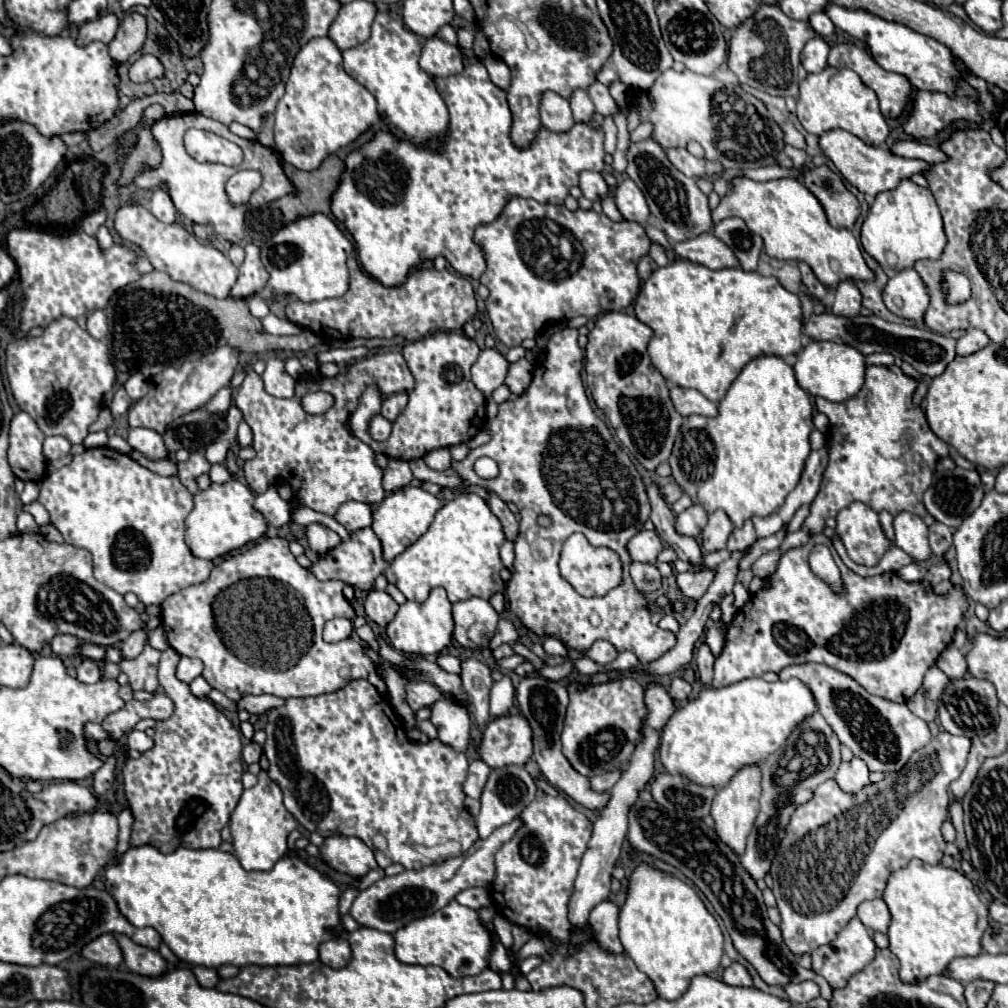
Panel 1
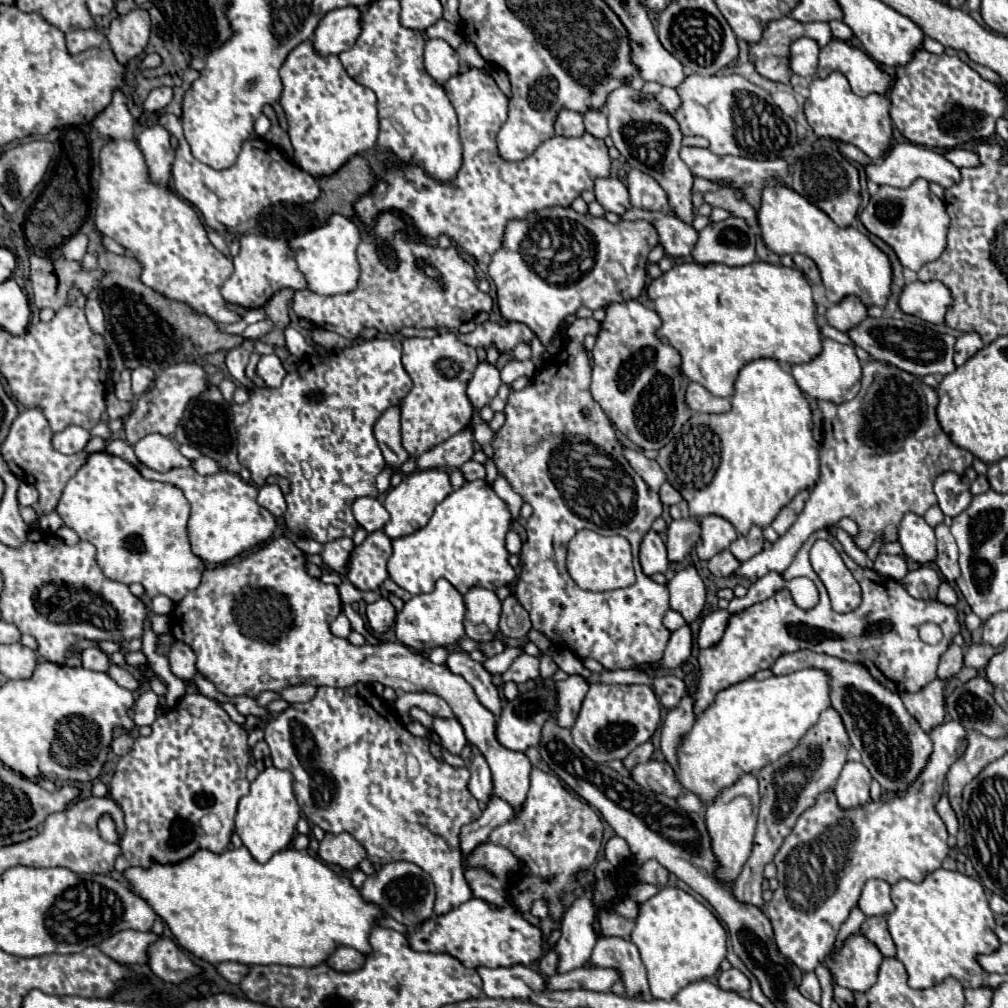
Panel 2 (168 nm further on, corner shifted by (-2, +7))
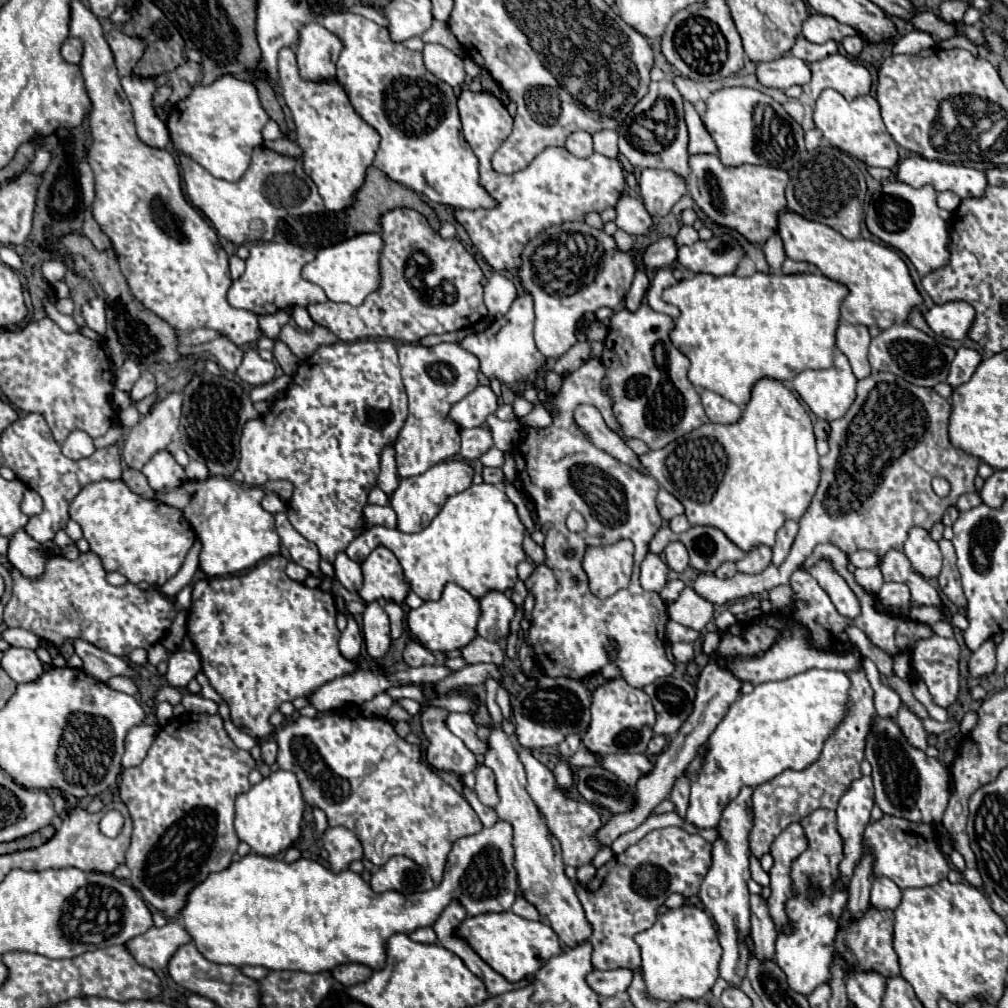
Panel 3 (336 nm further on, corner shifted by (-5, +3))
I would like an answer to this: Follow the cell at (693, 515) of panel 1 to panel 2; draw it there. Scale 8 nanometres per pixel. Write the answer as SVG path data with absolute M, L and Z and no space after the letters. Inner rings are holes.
M694 516L672 520L668 526L668 540L666 540L668 560L670 562L684 560L698 538L700 538L700 524Z

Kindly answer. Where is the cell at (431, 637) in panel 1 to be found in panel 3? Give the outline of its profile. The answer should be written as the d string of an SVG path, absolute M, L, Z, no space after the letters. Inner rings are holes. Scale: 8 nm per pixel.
M447 584L443 590L441 600L437 602L425 602L421 608L411 610L407 616L409 628L419 644L423 644L431 652L451 652L465 648L475 636L477 620L481 616L479 600L473 598L467 590L463 590L457 584Z

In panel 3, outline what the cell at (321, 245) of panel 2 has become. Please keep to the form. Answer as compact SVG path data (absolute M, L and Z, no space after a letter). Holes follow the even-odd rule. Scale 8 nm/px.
M361 234L341 244L323 248L317 252L317 258L313 262L305 264L303 278L321 286L329 300L359 306L381 284L381 270L379 270L381 248L383 248L383 240L379 234Z

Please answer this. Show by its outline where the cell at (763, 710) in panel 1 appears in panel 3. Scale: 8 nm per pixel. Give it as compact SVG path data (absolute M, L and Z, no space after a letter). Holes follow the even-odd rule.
M807 670L779 682L763 682L753 688L751 694L741 694L727 710L715 732L707 740L707 756L701 772L691 780L691 802L685 820L697 828L715 828L721 820L725 806L739 794L743 786L759 786L785 770L805 770L821 756L825 740L835 732L839 722L847 714L849 702L849 676L837 670Z

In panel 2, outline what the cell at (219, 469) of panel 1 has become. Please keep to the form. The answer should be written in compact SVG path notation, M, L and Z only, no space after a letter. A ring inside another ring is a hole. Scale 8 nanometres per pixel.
M200 456L198 460L194 460L192 468L196 472L200 472L200 474L216 474L216 472L220 472L220 466L214 460L210 460L208 456Z

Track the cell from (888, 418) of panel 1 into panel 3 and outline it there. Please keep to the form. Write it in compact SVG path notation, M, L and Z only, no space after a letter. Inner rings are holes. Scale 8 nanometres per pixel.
M875 372L859 380L855 402L843 418L831 422L829 452L819 458L819 488L809 510L799 520L799 534L781 568L771 564L761 574L749 576L737 572L725 580L715 574L699 574L693 590L711 604L727 604L749 594L769 592L781 584L789 584L791 574L803 568L803 560L811 556L817 544L833 544L845 554L869 550L879 556L879 564L889 550L903 550L911 528L931 530L961 494L975 492L973 480L979 458L951 446L947 436L949 416L951 404L945 398L933 390L913 386L899 376ZM929 476L945 478L951 484L951 494L939 498L931 488Z

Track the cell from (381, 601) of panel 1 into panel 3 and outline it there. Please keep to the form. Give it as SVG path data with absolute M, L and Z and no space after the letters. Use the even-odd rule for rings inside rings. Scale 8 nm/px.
M371 602L363 612L363 638L369 658L379 660L389 652L389 616L377 602Z

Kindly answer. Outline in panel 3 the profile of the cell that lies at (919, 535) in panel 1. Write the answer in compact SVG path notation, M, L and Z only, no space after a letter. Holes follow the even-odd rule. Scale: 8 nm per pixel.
M913 528L905 542L905 556L909 558L913 570L923 578L937 578L941 572L941 550L937 542L931 540L929 532L923 528Z

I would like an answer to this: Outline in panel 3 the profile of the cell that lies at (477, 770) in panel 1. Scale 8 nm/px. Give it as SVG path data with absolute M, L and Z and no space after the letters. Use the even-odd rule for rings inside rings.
M479 766L475 770L475 776L477 776L477 786L475 786L475 792L479 796L479 800L489 806L489 808L495 808L497 802L499 802L499 794L497 794L497 788L495 788L495 774L487 768L487 766Z

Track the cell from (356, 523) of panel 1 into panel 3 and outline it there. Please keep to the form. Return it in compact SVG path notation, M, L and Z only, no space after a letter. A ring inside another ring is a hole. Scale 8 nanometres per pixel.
M389 504L385 506L365 506L363 510L367 522L371 526L387 526L387 528L397 528L397 514Z

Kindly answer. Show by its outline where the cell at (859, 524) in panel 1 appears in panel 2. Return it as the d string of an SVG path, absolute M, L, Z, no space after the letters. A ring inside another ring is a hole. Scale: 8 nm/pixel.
M878 554L876 562L874 562L874 570L876 572L882 572L884 576L890 576L894 580L902 580L902 576L906 576L906 572L908 572L908 564L900 556L884 556L884 554Z

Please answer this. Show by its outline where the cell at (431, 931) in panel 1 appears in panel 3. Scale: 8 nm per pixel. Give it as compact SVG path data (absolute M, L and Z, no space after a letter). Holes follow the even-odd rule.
M501 912L501 914L489 914L489 916L473 916L467 918L457 934L465 938L471 948L503 978L509 982L521 982L527 976L535 974L551 956L557 956L563 952L559 936L553 932L553 928L547 922L533 922L525 920L521 916L515 916L513 912Z

